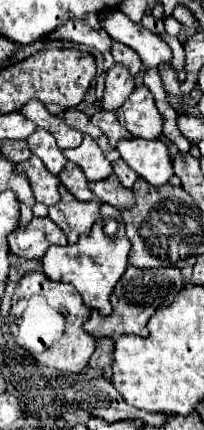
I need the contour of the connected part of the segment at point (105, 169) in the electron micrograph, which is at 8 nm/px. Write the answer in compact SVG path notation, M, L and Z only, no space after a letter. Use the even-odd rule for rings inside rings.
M84 136L82 144L78 148L70 148L70 150L62 150L62 154L74 162L76 166L82 168L84 176L90 180L90 182L96 182L96 180L104 180L112 174L112 166L110 162L104 158L102 150L98 148L98 144L90 138L90 136Z

